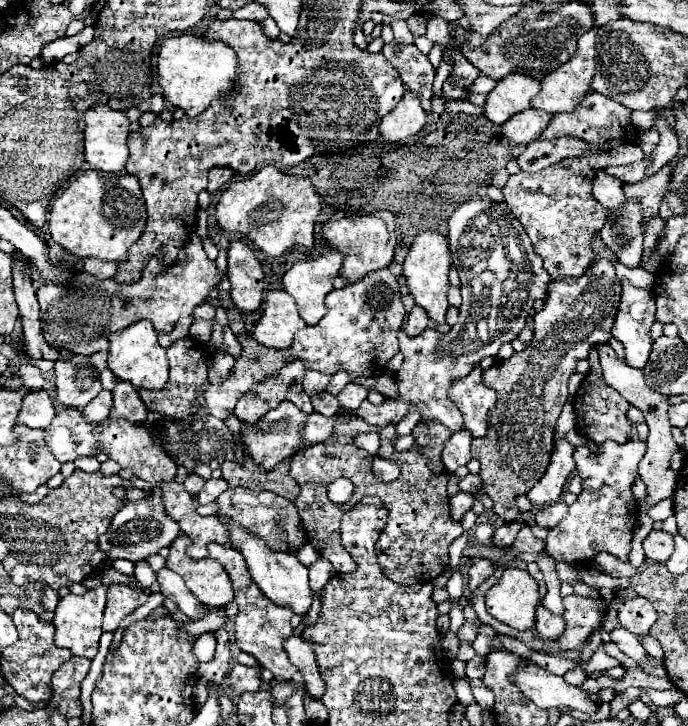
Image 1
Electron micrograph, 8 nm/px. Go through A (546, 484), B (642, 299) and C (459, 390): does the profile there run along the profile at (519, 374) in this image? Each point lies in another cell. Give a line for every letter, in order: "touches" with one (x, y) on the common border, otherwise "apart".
A: touches (544, 472)
B: touches (618, 307)
C: touches (491, 409)

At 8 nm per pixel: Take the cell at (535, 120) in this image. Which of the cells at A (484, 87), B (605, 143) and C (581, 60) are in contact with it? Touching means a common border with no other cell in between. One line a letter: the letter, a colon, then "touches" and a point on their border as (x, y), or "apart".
A: apart
B: touches (546, 128)
C: touches (548, 111)

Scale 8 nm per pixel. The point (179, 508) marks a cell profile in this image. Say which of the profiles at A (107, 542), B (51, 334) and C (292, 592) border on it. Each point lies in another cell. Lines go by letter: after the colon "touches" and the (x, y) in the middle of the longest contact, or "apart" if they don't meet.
A: touches (169, 515)
B: apart
C: touches (228, 534)

